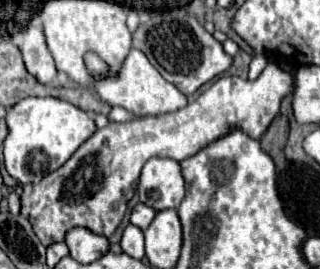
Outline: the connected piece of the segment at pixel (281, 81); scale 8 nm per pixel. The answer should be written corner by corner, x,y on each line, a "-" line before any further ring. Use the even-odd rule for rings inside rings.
270,62
256,80
242,80
238,76
218,78
206,92
176,112
136,118
124,124
110,122
106,128
96,130
64,166
46,174
38,184
26,184
20,196
20,212
30,220
44,246
64,240
64,234
74,226
86,226
94,234
112,236
126,212
126,202
136,192
138,174
148,158
158,156
180,162
230,128
242,128
250,138
260,138
278,114
282,96
288,96
292,86
292,74
-
66,180
72,180
70,188

